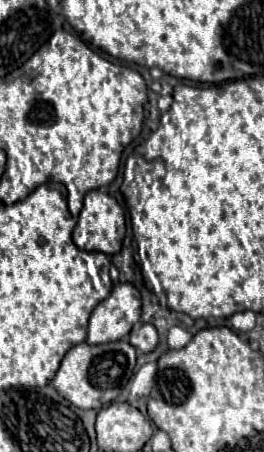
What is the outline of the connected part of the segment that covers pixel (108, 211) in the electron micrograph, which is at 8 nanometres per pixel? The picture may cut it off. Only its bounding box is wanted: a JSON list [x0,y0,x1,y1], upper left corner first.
[73,190,125,256]

